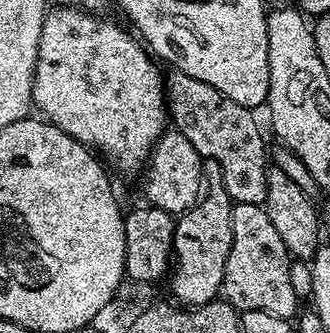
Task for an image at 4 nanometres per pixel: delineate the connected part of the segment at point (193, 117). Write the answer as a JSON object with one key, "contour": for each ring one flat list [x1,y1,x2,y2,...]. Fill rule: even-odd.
{"contour":[[171,73,168,78,168,118,173,129,188,136,192,148,202,159,216,160,224,176,224,188,231,202,263,205,268,192,268,146,262,139,262,130,249,106,228,100,212,84,192,80,187,74]]}

